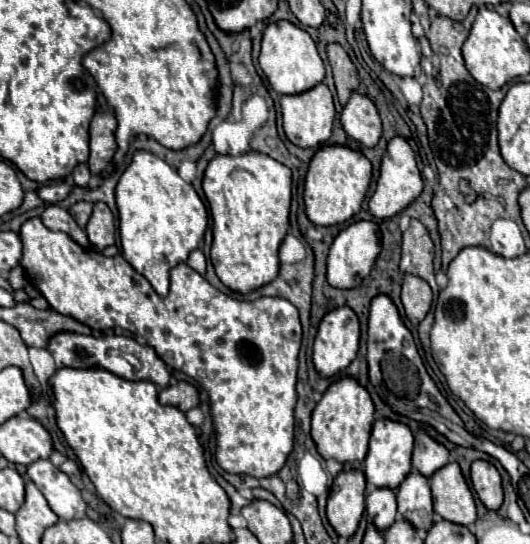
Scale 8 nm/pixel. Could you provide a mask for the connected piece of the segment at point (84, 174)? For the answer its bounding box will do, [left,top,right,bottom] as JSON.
[72,164,90,188]

